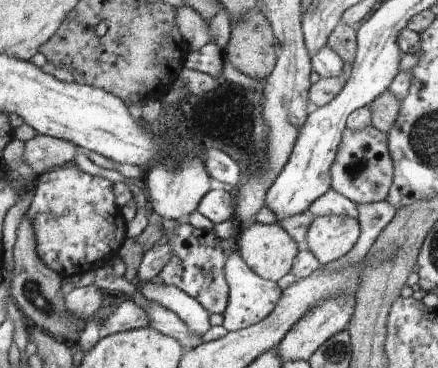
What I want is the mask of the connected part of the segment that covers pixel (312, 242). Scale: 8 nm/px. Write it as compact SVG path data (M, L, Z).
M350 215L318 217L308 229L306 249L326 265L354 249L360 239L360 229L360 221Z

